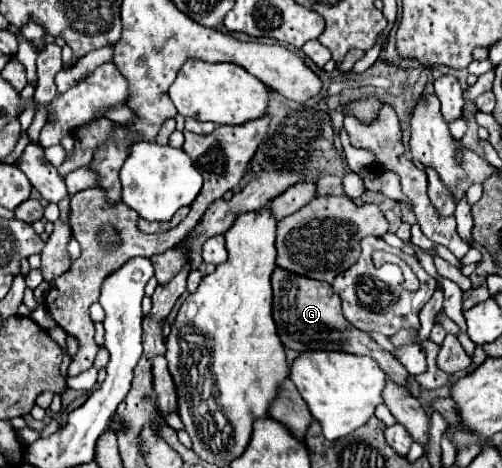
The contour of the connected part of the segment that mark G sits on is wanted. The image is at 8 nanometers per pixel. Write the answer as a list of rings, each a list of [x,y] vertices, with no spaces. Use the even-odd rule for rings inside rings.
[[[280,267],[274,271],[272,277],[272,289],[274,289],[274,321],[278,327],[278,335],[284,347],[294,349],[298,353],[304,351],[344,351],[354,355],[368,355],[378,361],[378,365],[390,375],[390,379],[398,385],[410,391],[410,375],[404,369],[404,365],[384,351],[370,335],[358,331],[356,327],[350,327],[342,315],[340,299],[334,293],[330,283],[306,279],[300,275],[290,275],[288,271],[282,271]]]

